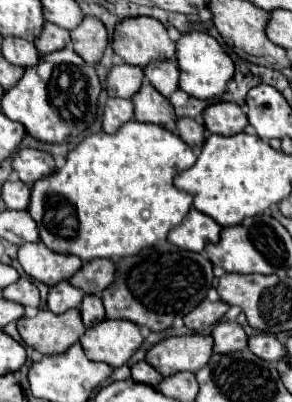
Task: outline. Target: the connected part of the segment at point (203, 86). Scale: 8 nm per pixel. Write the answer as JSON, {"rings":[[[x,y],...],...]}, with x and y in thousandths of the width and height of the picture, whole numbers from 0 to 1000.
{"rings":[[[640,82],[606,102],[606,157],[620,172],[620,221],[668,246],[743,246],[777,226],[784,201],[805,187],[805,157],[764,127],[764,117],[709,82]]]}

